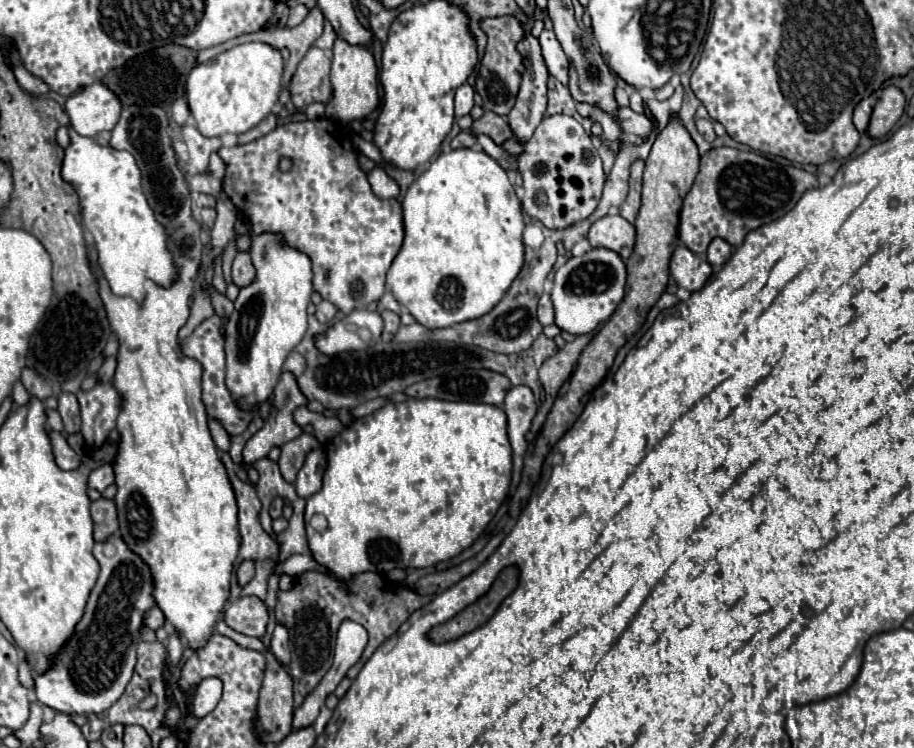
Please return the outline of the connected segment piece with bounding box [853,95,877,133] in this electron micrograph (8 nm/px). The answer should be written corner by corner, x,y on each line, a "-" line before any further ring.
869,95
867,99
863,99
857,107
855,107
855,113
853,113
853,123
857,127
859,133
865,133
867,125
869,125
869,117
871,117
871,111
873,111
873,105
875,105
877,97
875,95

